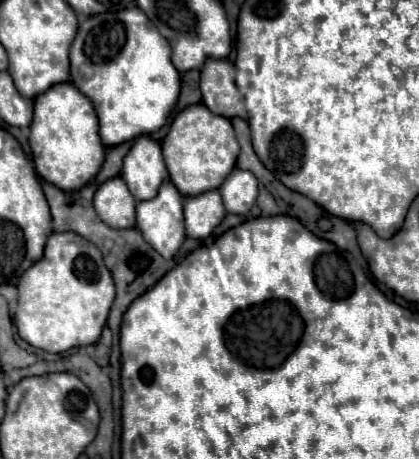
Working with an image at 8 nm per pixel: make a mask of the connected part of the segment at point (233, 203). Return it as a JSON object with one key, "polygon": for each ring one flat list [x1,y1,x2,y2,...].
{"polygon":[[235,169,219,187,219,193,223,197,227,213,245,215,257,199,257,179,249,171]]}

